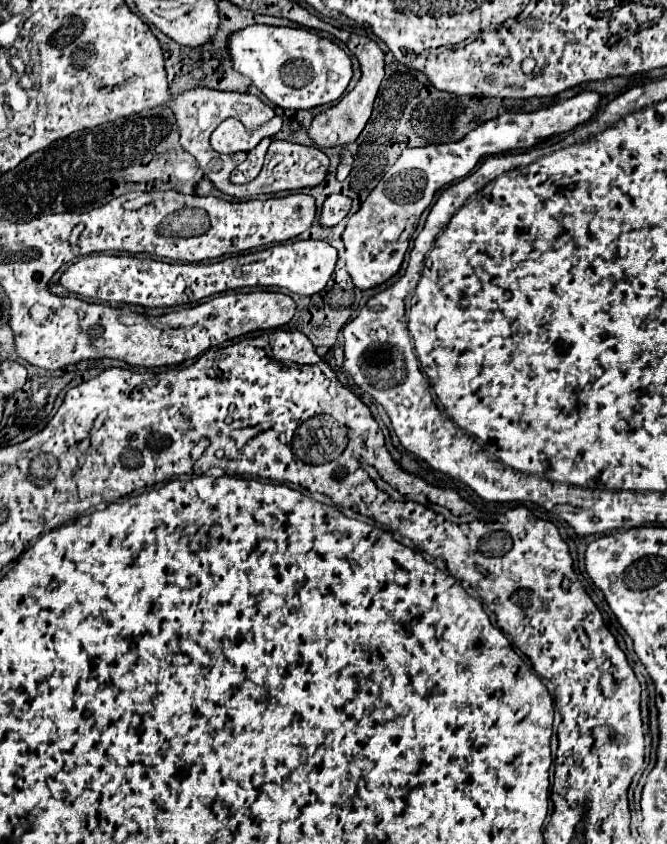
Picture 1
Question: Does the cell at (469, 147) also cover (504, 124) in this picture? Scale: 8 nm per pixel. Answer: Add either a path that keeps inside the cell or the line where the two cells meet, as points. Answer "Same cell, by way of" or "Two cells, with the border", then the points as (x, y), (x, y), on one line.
Same cell, by way of (486, 137)

